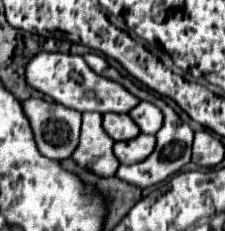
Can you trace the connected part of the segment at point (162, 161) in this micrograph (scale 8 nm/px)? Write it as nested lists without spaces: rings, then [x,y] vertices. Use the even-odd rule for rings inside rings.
[[[87,53],[87,55],[85,55],[85,61],[87,61],[87,65],[89,65],[97,75],[103,75],[103,77],[107,77],[107,79],[113,79],[113,81],[121,83],[125,89],[129,89],[129,91],[131,91],[135,97],[139,97],[141,101],[149,101],[149,103],[157,105],[157,107],[161,109],[163,117],[165,117],[161,131],[155,135],[155,137],[157,137],[155,151],[153,151],[145,161],[141,161],[141,163],[135,163],[135,165],[121,165],[121,167],[117,169],[115,177],[119,177],[121,181],[125,181],[125,183],[129,183],[129,185],[135,185],[135,187],[145,189],[145,187],[151,187],[151,185],[157,185],[157,183],[165,181],[167,177],[175,175],[181,167],[185,167],[185,165],[191,161],[191,143],[193,143],[193,131],[191,131],[191,127],[189,127],[187,123],[183,123],[183,121],[179,119],[179,115],[177,115],[163,99],[159,99],[159,97],[147,93],[145,89],[141,89],[139,85],[135,85],[131,79],[123,77],[121,73],[117,73],[117,69],[107,67],[107,63],[105,63],[105,59],[103,59],[101,55],[97,55],[97,53]]]

